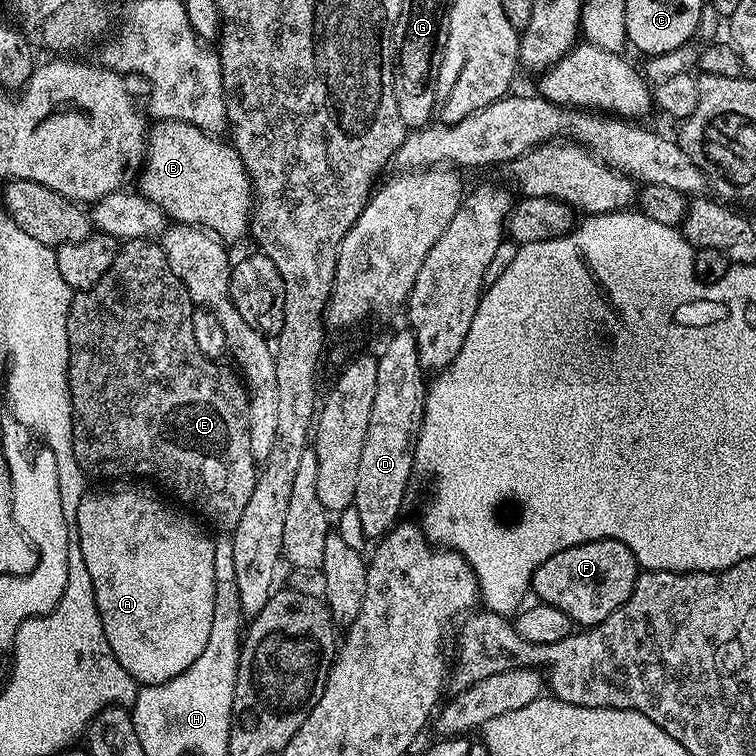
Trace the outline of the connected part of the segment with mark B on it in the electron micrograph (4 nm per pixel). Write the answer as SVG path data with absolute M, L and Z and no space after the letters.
M162 120L153 125L153 128L151 125L146 132L146 147L142 153L144 177L140 180L140 188L138 187L139 195L158 205L173 221L207 228L225 242L247 237L250 232L254 197L248 172L235 147L227 143L224 145L220 138L198 130L186 122Z

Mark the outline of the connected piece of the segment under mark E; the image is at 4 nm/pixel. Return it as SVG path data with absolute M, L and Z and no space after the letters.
M151 239L123 241L117 247L114 262L110 262L110 270L106 270L106 274L102 274L102 278L98 278L94 286L73 295L66 318L66 338L69 340L68 397L72 403L72 453L80 472L89 472L92 476L100 476L103 472L108 476L149 476L162 487L169 488L181 500L181 505L189 504L184 506L193 513L201 512L210 523L217 524L220 530L231 530L238 526L242 510L246 510L246 502L250 502L250 494L258 475L258 462L250 454L248 393L241 377L231 367L223 368L223 363L206 358L206 354L198 350L198 342L194 342L193 311L194 305L188 291L184 289L184 283L170 270L170 262L163 247Z

